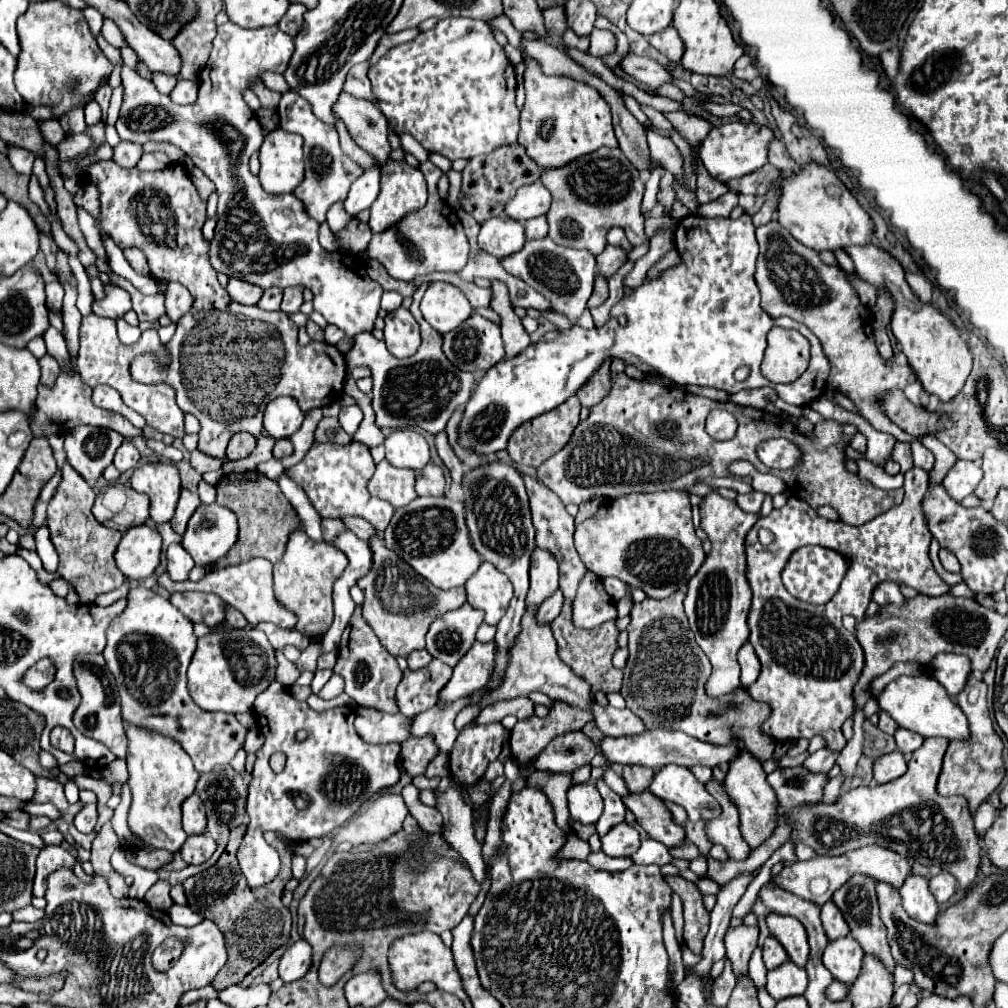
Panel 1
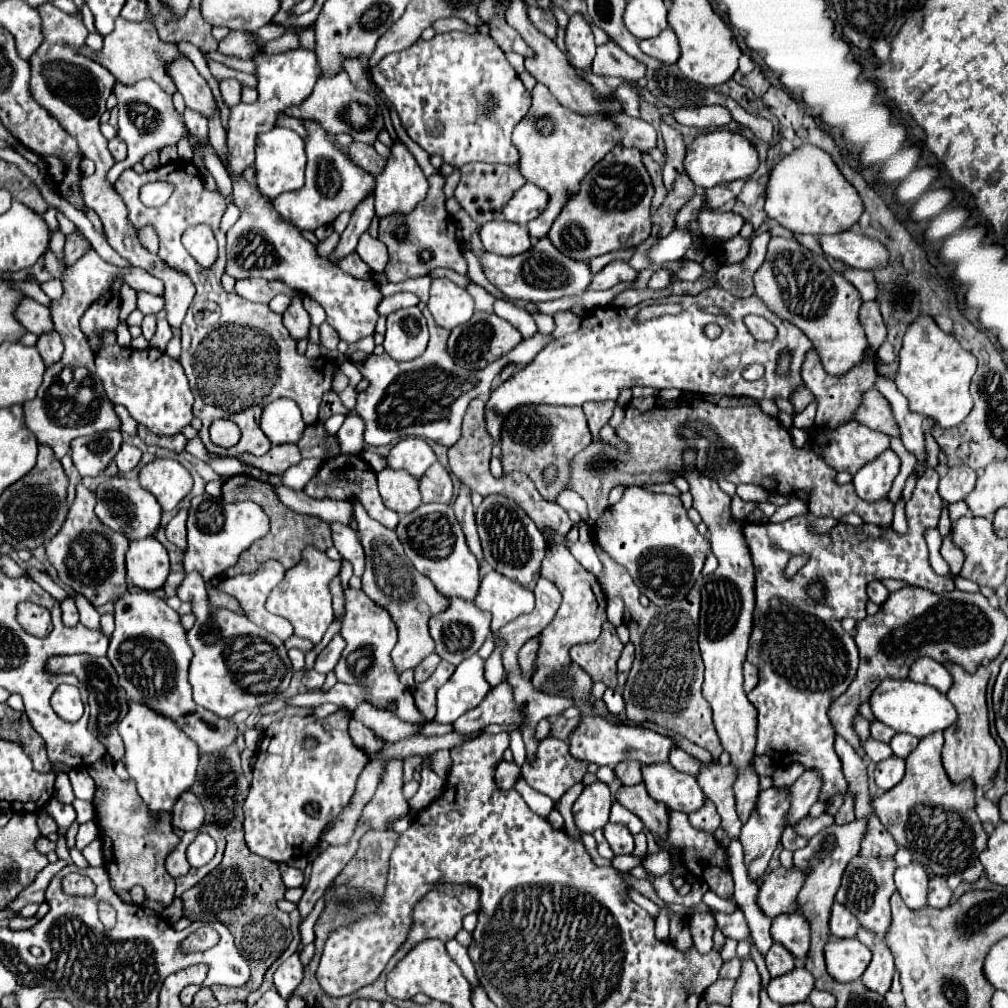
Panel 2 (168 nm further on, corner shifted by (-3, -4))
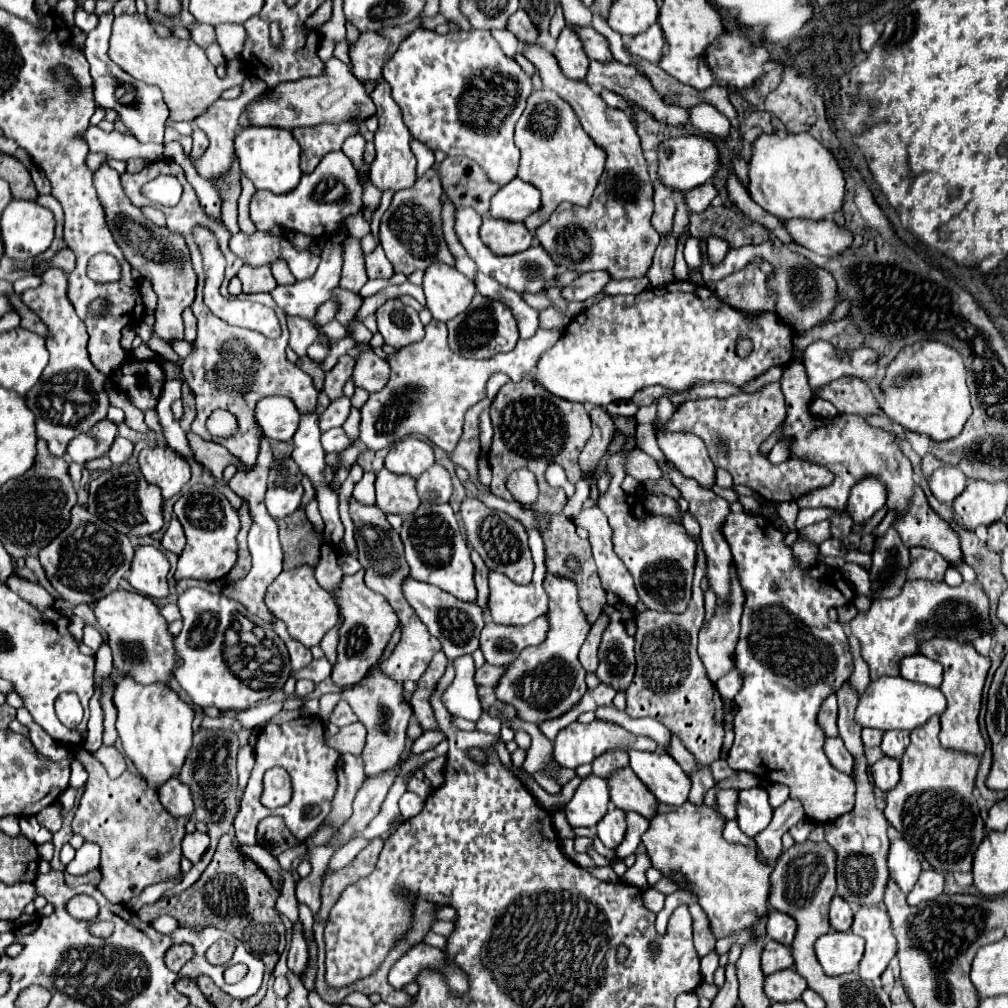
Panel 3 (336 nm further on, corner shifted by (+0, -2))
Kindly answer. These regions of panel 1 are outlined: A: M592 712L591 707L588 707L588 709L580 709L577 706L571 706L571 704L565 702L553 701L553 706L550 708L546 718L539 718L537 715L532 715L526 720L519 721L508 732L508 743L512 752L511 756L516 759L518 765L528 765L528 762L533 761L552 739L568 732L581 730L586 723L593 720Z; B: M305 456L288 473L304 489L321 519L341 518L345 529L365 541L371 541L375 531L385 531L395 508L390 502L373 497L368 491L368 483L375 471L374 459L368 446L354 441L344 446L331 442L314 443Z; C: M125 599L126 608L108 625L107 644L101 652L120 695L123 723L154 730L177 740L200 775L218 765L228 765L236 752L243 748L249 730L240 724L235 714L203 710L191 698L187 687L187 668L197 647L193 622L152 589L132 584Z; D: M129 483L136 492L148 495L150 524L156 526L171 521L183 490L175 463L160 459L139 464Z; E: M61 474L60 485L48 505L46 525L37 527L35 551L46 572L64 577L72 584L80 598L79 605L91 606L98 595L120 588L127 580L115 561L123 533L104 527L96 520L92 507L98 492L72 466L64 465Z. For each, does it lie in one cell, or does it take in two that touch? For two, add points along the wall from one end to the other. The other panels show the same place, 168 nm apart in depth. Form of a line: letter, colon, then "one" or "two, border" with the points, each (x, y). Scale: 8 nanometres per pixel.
A: one
B: two, border (340, 517), (348, 515), (363, 517), (375, 530)
C: one
D: one
E: two, border (47, 524), (49, 540), (58, 556), (58, 575)

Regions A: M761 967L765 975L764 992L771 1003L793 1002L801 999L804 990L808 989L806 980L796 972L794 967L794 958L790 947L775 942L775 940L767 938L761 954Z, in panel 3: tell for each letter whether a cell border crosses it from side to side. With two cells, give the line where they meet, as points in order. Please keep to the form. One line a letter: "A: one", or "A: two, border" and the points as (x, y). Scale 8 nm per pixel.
A: two, border (792, 967), (779, 969), (765, 976)

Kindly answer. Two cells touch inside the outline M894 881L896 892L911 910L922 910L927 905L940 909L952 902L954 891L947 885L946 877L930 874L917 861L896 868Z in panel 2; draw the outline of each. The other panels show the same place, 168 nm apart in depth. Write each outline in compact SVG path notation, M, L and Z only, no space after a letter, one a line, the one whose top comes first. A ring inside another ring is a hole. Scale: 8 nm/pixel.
M912 861L895 869L896 892L911 910L922 910L928 905L928 882L931 874L923 865Z
M931 874L928 882L928 906L940 909L952 902L954 891L947 884L946 877Z

